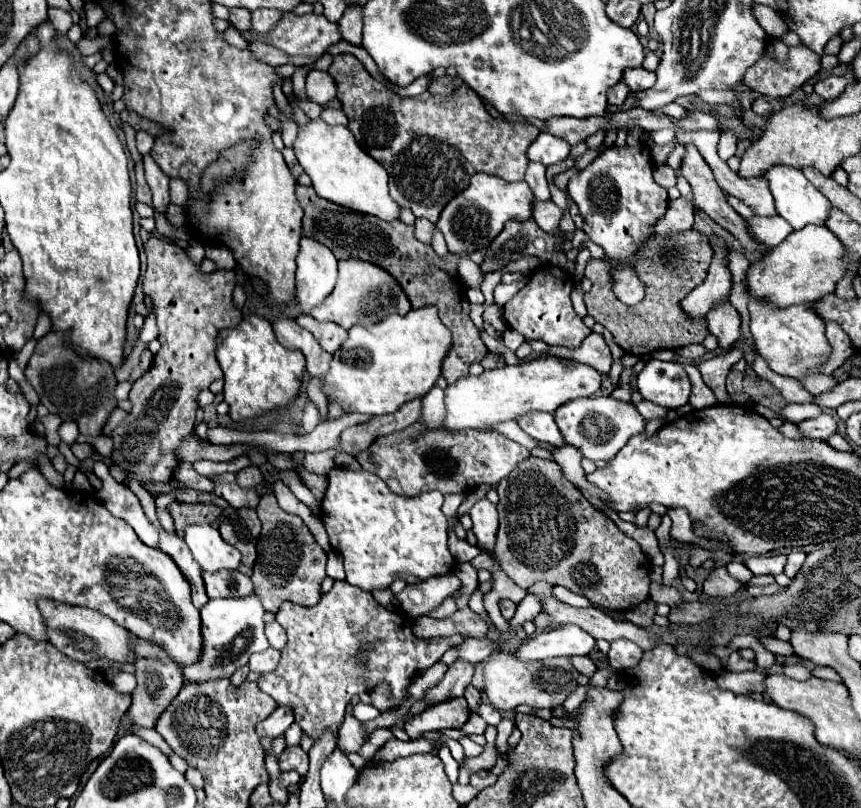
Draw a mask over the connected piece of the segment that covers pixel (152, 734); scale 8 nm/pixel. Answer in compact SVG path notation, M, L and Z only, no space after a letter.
M132 725L132 729L130 729L132 733L136 733L136 735L140 735L142 739L146 739L148 743L152 743L152 745L156 745L158 749L162 749L166 755L170 755L172 753L172 749L168 749L168 745L166 745L166 741L154 731L154 729L146 729L146 727L140 727L140 725Z

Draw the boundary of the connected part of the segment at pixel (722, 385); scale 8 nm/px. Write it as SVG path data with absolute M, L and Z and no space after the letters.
M738 347L738 349L730 349L726 353L722 353L722 355L716 355L708 361L698 363L702 379L714 391L718 403L730 403L730 395L726 391L726 375L728 375L730 367L734 363L738 363L740 359L742 359L742 351Z

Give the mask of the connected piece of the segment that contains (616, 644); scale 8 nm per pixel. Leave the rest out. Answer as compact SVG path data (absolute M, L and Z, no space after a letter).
M616 639L612 641L612 647L608 651L608 663L614 667L614 669L630 669L630 667L636 667L642 659L644 651L628 641L628 639Z

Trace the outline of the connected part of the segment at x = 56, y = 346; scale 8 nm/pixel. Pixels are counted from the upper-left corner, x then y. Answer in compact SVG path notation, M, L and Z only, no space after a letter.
M58 331L46 333L36 343L36 349L24 371L24 377L34 387L34 391L40 397L40 403L46 405L50 413L60 415L62 421L76 421L82 435L96 437L100 435L102 423L108 419L108 415L116 407L114 369L106 361L80 357L78 353L74 353L64 343L66 335L68 333L58 333Z

